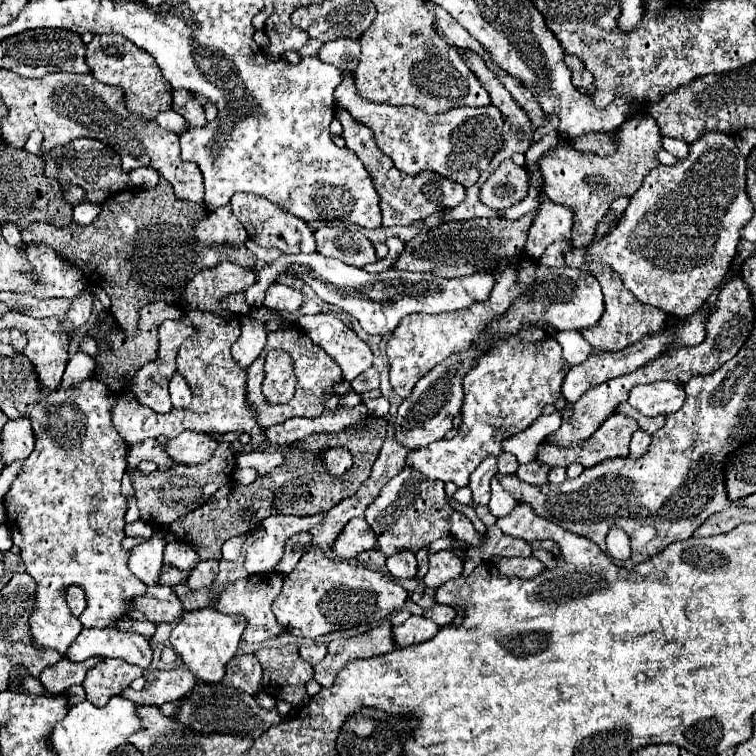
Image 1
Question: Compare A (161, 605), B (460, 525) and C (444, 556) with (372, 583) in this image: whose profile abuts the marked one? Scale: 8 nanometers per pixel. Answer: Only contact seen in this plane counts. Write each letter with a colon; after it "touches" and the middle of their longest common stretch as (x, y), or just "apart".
A: apart
B: apart
C: apart

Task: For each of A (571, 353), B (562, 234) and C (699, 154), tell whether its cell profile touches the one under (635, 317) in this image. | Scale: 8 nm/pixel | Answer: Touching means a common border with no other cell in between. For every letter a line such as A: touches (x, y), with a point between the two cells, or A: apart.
A: touches (586, 341)
B: apart
C: touches (630, 290)

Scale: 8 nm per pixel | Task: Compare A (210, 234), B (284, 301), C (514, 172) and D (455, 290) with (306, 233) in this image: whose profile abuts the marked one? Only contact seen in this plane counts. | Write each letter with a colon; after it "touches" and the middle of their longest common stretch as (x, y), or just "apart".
A: touches (239, 220)
B: apart
C: apart
D: touches (299, 253)

